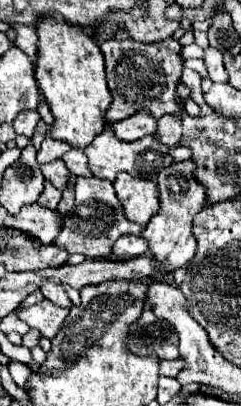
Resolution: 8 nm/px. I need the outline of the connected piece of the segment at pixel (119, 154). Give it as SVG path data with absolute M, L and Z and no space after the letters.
M108 126L102 134L98 134L92 144L84 150L86 156L88 156L88 162L90 162L90 170L94 172L94 176L98 178L106 178L110 182L114 181L118 172L128 172L132 176L138 176L138 178L156 178L158 172L162 168L168 168L172 166L174 162L170 160L170 154L168 154L168 146L164 146L162 142L158 142L158 136L146 136L142 140L134 140L134 142L122 142L114 136L114 130Z

